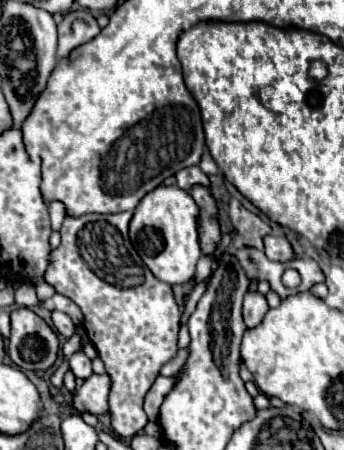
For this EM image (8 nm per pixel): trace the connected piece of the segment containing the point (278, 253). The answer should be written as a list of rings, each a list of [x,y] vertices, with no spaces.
[[[267,235],[263,243],[265,243],[265,255],[271,261],[291,261],[293,259],[291,243],[283,235]]]

